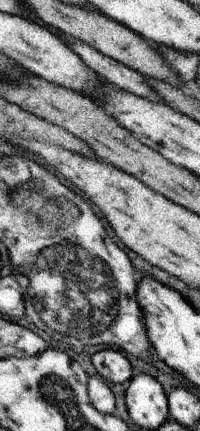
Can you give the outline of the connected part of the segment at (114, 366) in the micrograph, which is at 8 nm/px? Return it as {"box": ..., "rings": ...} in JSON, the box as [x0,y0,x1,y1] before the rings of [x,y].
{"box":[92,348,135,383],"rings":[[[107,348],[96,352],[92,356],[92,363],[98,374],[110,383],[128,383],[135,374],[128,359],[116,349]]]}

